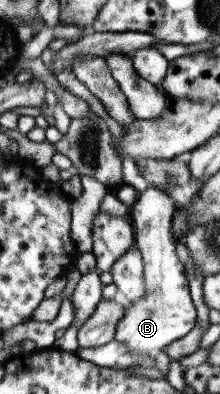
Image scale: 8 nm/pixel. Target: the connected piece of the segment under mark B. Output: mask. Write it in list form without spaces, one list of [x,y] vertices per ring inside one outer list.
[[[148,184],[143,193],[138,193],[130,206],[130,219],[135,230],[135,242],[144,261],[146,294],[139,302],[126,302],[125,315],[118,323],[115,338],[128,345],[133,353],[154,356],[156,368],[165,373],[171,359],[161,350],[176,339],[186,336],[197,324],[196,307],[190,297],[190,289],[184,265],[176,253],[177,241],[172,234],[173,217],[177,208],[168,189],[159,189]]]

